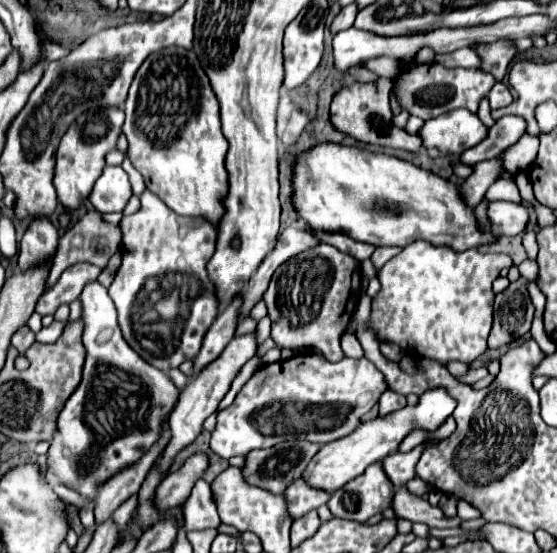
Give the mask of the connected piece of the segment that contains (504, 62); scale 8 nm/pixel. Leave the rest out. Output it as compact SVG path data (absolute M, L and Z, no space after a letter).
M512 40L494 44L476 44L474 50L480 56L480 70L492 74L498 82L506 78L508 68L518 54L518 48Z

